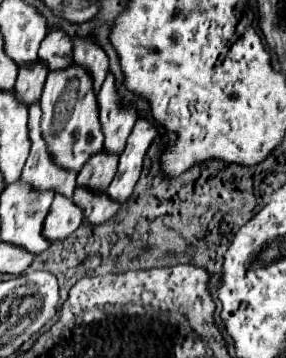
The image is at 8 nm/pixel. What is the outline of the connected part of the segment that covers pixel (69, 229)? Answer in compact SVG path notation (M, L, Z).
M55 195L51 209L47 213L47 219L43 221L43 235L55 241L67 239L79 225L83 223L83 211L73 205L71 199L63 195Z

